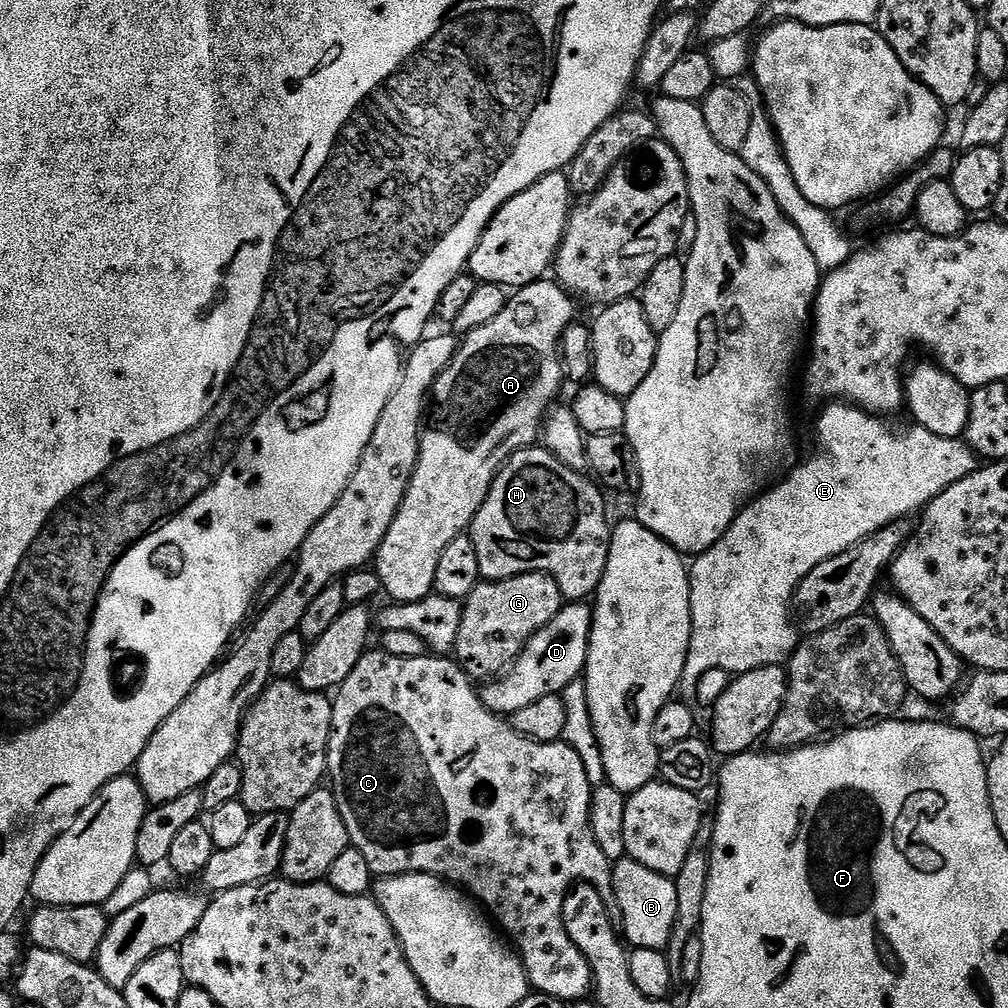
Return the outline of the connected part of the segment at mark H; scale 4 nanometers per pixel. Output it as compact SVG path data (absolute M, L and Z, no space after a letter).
M543 446L515 452L494 478L486 494L486 502L482 502L478 514L472 519L470 535L474 550L478 550L481 577L485 581L505 580L541 572L558 582L565 601L587 601L602 582L612 541L613 525L608 524L608 508L604 505L603 494L601 485L595 479L584 472L575 472Z

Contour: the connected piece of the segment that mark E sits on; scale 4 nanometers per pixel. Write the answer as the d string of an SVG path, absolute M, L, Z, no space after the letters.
M828 402L823 407L824 413L821 414L820 421L816 424L816 440L820 443L820 449L809 460L802 461L796 469L793 467L775 487L757 496L755 500L744 507L734 518L731 526L724 532L724 537L713 548L706 550L691 561L688 581L690 582L692 637L690 638L690 650L686 658L682 681L685 689L687 687L688 690L695 689L698 678L702 678L702 674L706 674L706 670L726 670L733 674L739 674L758 670L762 666L787 665L792 658L792 653L796 651L798 643L798 628L794 623L794 616L790 609L792 608L792 595L795 594L802 578L806 578L806 574L810 574L810 570L814 570L814 566L850 550L856 544L861 544L865 538L874 535L878 530L882 530L895 520L904 520L911 512L917 511L916 513L919 513L927 508L931 500L938 498L938 494L942 494L942 490L954 486L954 482L962 482L962 478L966 478L978 467L976 453L968 447L963 439L938 438L938 434L930 434L930 430L919 426L912 426L909 432L895 432L888 425L891 423L887 419L843 402Z

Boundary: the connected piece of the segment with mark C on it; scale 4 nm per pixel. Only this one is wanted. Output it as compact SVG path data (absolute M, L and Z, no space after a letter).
M383 650L372 651L365 651L358 666L350 670L350 678L346 678L346 682L340 684L332 700L332 733L328 739L326 776L329 781L332 779L330 790L338 802L342 822L346 822L351 847L362 850L373 877L387 878L405 876L408 872L421 872L436 876L440 880L448 881L449 884L455 884L461 890L466 890L467 895L482 905L483 911L499 925L503 935L514 945L515 951L524 964L533 993L549 996L561 1002L584 1000L587 996L589 999L594 988L590 962L586 962L582 950L578 950L570 934L566 934L566 926L562 922L562 902L574 884L594 882L598 894L602 894L602 902L606 902L610 922L618 926L622 925L622 910L618 906L618 898L614 894L612 885L613 861L608 860L606 854L602 854L590 826L593 787L586 776L582 758L571 746L563 742L540 744L536 740L527 740L522 734L515 732L505 717L488 710L481 693L477 689L476 692L472 689L473 681L455 659L444 654L425 654L418 658L394 658L389 652Z

